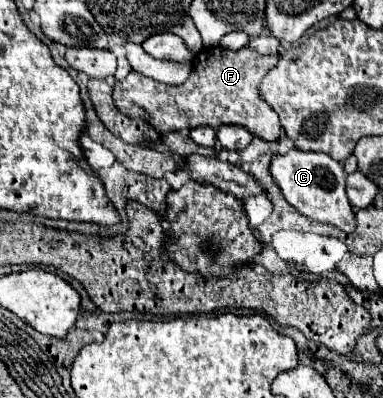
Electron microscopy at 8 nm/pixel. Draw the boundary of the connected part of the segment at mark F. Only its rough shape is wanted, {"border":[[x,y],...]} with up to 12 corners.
{"border":[[205,47],[189,79],[131,71],[113,89],[159,135],[233,123],[281,135],[259,83],[277,55]]}

